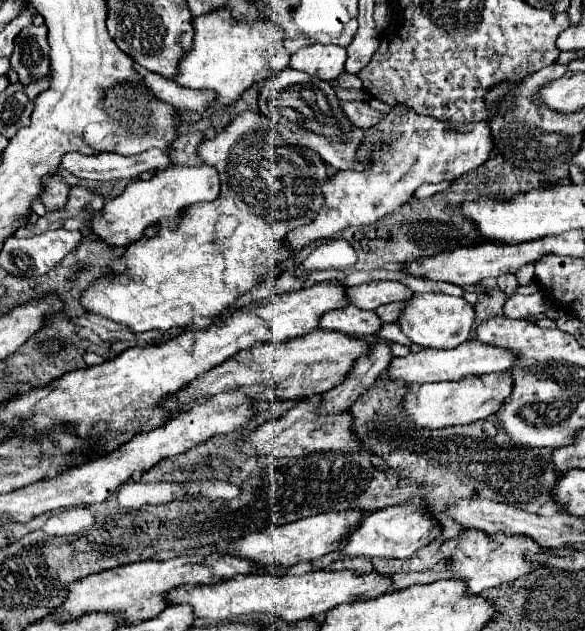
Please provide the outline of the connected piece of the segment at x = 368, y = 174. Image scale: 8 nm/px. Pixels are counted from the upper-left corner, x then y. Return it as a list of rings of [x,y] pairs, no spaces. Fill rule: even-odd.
[[[404,103],[392,105],[392,109],[384,113],[384,119],[374,125],[374,129],[366,129],[364,135],[378,135],[378,147],[386,147],[382,151],[384,159],[376,159],[372,167],[366,167],[364,171],[350,169],[332,175],[322,185],[322,211],[318,211],[318,217],[312,223],[296,227],[288,233],[284,243],[288,251],[298,253],[316,243],[318,239],[330,239],[348,227],[370,225],[384,215],[398,211],[406,201],[410,201],[410,197],[420,185],[440,183],[444,179],[454,181],[460,175],[480,167],[492,151],[492,137],[486,121],[470,123],[470,127],[452,129],[432,117],[416,115]]]

